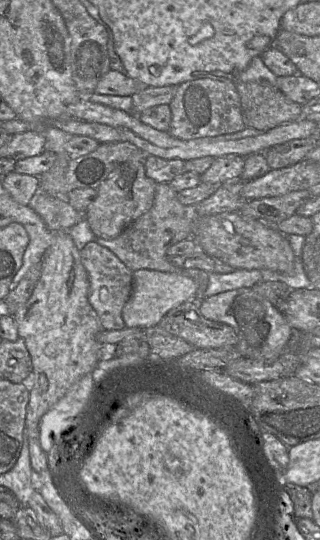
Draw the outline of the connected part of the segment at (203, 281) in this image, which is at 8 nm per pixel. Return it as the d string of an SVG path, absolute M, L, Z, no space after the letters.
M159 183L156 184L154 202L149 211L127 226L117 237L113 239L96 237L94 241L109 249L132 272L139 269L149 269L190 277L197 284L196 300L203 300L210 273L197 268L179 268L173 265L167 256L167 250L172 245L193 238L194 228L195 205L182 205L177 198L177 192L169 183Z

